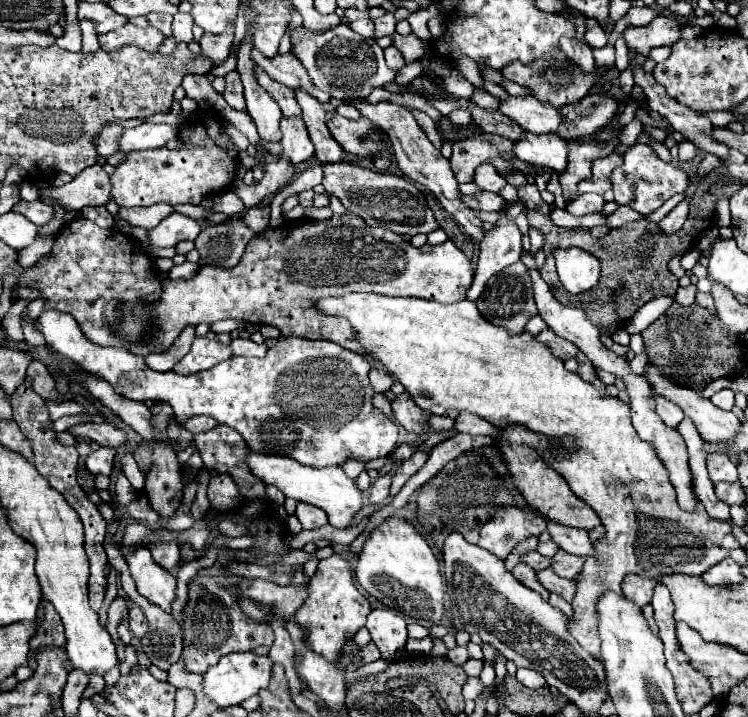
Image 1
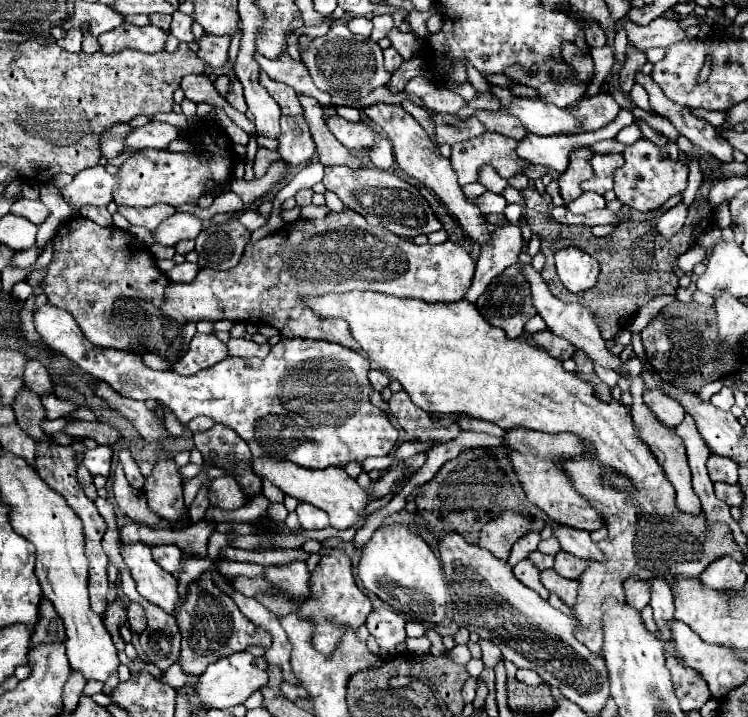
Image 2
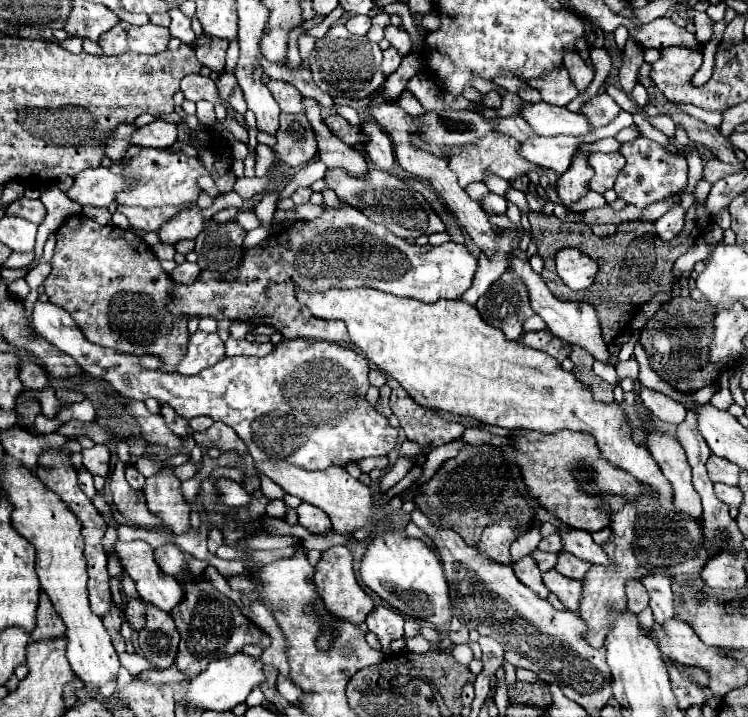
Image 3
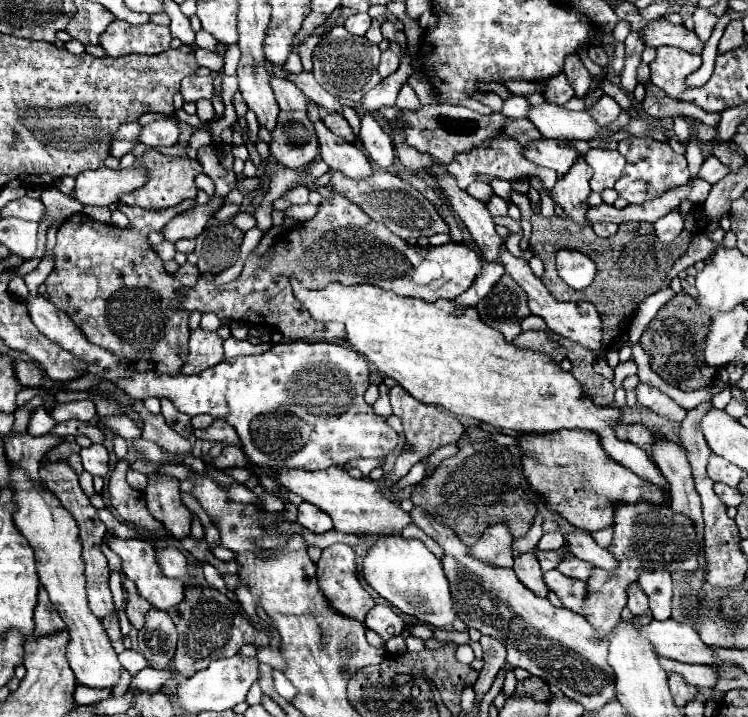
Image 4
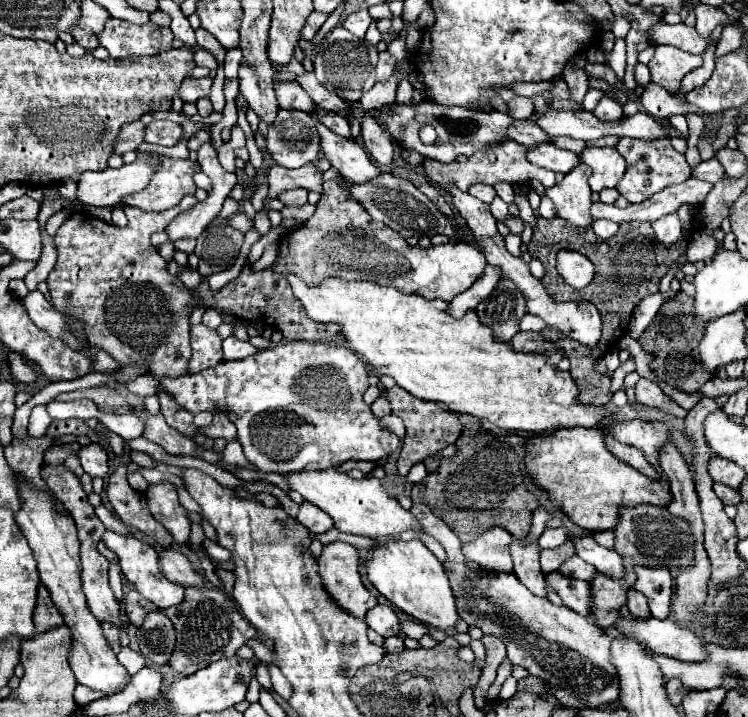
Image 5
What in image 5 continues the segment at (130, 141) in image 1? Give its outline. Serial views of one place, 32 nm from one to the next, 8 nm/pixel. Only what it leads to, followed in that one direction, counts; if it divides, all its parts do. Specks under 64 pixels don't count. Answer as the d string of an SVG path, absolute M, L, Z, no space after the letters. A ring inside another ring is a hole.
M156 120L146 126L144 142L148 144L160 144L160 146L174 146L182 136L180 124L174 124L170 120Z

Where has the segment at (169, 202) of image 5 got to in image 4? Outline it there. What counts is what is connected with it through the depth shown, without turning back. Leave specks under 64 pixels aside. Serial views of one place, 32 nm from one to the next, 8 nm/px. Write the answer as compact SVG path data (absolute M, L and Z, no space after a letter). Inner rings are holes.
M146 150L136 162L136 164L144 164L144 168L148 168L148 184L144 184L144 188L140 188L140 192L130 192L120 196L120 204L126 206L140 206L140 208L150 208L150 210L158 210L158 208L168 208L168 206L176 206L188 198L196 198L196 184L194 178L198 174L202 174L202 166L200 162L186 162L186 156L166 156L160 154L156 150Z

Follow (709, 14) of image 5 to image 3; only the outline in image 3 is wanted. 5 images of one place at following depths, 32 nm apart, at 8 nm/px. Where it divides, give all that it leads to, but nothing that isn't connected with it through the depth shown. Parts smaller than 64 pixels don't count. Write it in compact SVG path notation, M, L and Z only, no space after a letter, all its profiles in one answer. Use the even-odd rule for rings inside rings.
M696 12L694 16L694 26L696 26L696 36L700 42L708 42L712 36L712 20L706 12Z

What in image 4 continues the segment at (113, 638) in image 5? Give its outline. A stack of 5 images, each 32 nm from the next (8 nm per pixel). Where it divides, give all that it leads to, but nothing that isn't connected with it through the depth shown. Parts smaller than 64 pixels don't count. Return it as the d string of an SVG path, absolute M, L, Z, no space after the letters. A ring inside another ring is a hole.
M112 616L112 620L102 620L110 640L112 640L112 646L116 652L124 652L124 644L122 644L122 634L120 634L120 622L118 622L118 616Z

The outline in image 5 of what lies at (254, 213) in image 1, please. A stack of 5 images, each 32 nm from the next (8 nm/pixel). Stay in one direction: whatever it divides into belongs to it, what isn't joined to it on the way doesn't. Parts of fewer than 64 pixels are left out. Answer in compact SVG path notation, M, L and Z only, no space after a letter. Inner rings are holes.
M238 212L238 214L234 214L234 216L228 220L228 224L230 224L232 228L240 230L242 234L246 234L246 232L254 226L254 220L252 220L252 218L248 218L244 212Z

